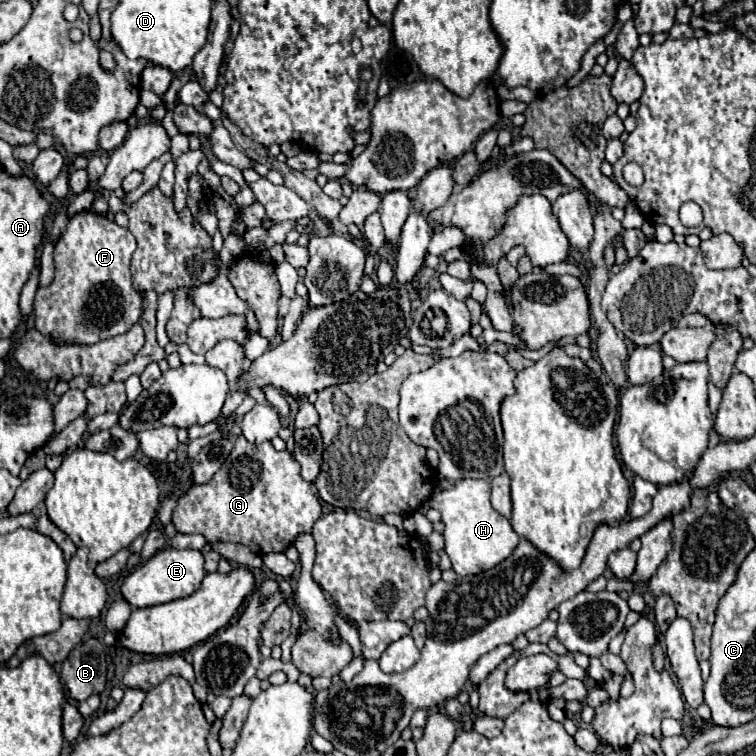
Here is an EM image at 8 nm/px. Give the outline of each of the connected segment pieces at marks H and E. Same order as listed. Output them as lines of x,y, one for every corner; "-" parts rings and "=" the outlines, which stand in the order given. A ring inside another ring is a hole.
458,480
452,490
434,492
430,496
430,506
442,514
446,554
458,576
470,576
494,568
514,552
520,540
516,532
512,532
510,522
490,506
490,484
486,480
=
164,548
158,554
154,554
150,560
142,562
138,568
130,570
120,584
120,592
124,600
132,608
146,608
156,606
164,602
172,602
176,598
190,596
200,588
204,572
204,558
198,550
176,550
176,548

